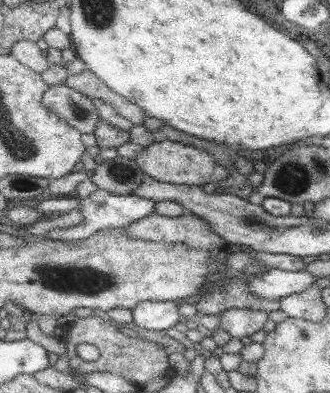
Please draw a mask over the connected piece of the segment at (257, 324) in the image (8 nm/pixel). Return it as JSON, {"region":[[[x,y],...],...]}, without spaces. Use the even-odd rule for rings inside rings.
{"region":[[[228,309],[222,313],[217,327],[231,337],[242,338],[254,335],[268,321],[268,312],[251,309]]]}

